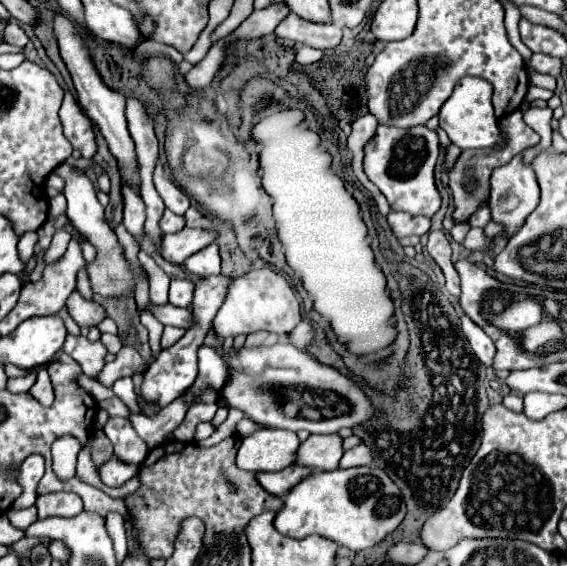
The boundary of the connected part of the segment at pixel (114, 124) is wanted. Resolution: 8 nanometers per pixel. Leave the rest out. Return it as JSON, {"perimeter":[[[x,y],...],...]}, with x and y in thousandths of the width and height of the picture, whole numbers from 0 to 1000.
{"perimeter":[[[101,28],[93,35],[93,53],[97,53],[97,64],[101,64],[101,74],[104,74],[104,88],[108,88],[108,102],[111,110],[118,113],[118,124],[125,127],[125,138],[129,138],[129,148],[132,148],[132,159],[139,166],[139,184],[146,187],[146,194],[153,198],[153,205],[175,223],[178,237],[185,240],[189,254],[192,254],[192,265],[196,272],[210,283],[210,300],[213,307],[238,329],[245,329],[245,286],[242,286],[242,276],[238,276],[238,254],[228,240],[228,230],[224,230],[224,212],[220,212],[220,173],[217,166],[210,163],[196,163],[178,134],[171,131],[168,117],[164,117],[164,106],[146,78],[146,71],[136,64],[136,49],[129,46],[129,39],[115,28]]]}

